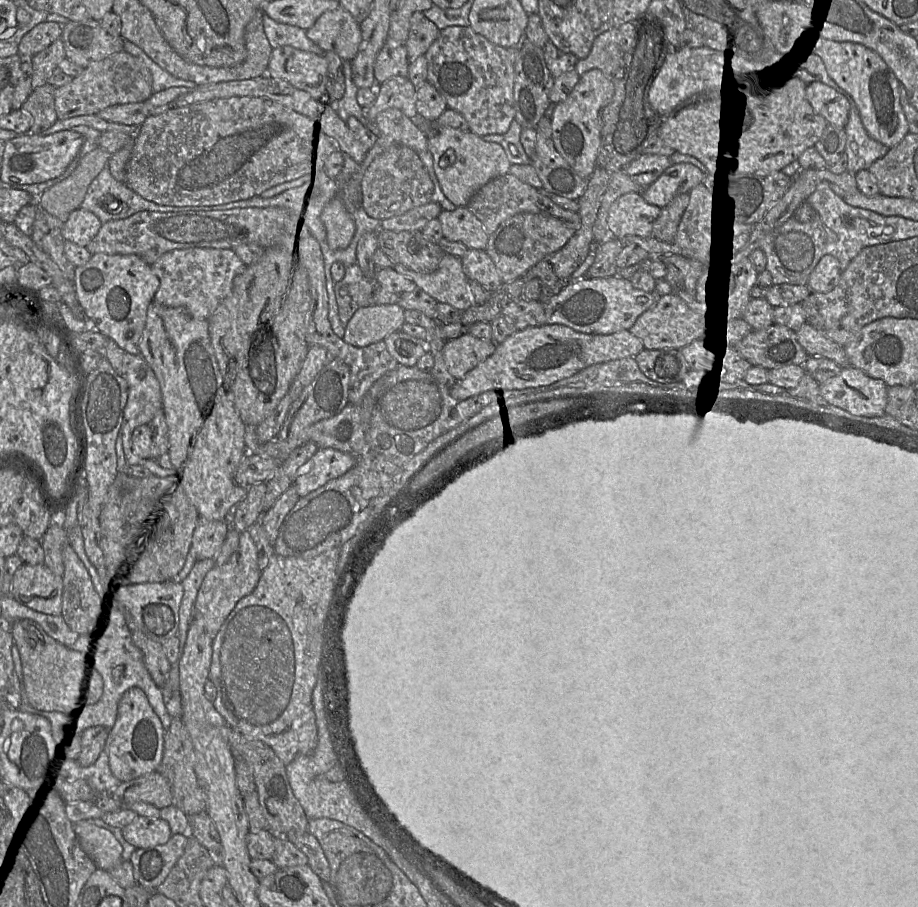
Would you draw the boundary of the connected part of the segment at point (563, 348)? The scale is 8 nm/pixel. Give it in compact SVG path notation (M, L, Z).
M545 324L517 330L503 342L489 357L471 369L466 375L449 388L450 394L457 400L465 400L490 390L513 390L550 385L561 379L570 377L578 371L597 363L608 362L625 357L636 357L644 350L643 342L629 330L621 330L613 334L587 334L578 332L562 324Z

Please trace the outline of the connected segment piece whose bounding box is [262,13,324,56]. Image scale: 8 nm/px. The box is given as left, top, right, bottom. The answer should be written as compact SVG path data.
M264 13L262 15L262 23L266 38L272 48L292 46L319 56L324 55L324 51L307 38L306 30L292 25L278 23Z

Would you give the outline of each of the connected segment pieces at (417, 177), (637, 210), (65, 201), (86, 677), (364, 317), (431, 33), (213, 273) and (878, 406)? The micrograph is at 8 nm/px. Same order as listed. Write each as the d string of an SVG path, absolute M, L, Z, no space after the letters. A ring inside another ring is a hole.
M388 146L362 173L363 208L373 219L384 221L431 202L433 182L417 152L407 146Z
M629 192L617 198L609 208L607 226L610 237L624 239L627 236L652 235L653 222L661 208L649 204L642 192Z
M96 147L87 153L79 160L76 168L66 179L55 185L52 185L50 188L46 189L39 197L35 197L36 206L39 205L49 214L55 216L64 223L73 210L80 208L88 186L107 164L110 155L111 154L100 147Z
M18 619L11 624L13 642L20 654L26 695L33 708L44 711L89 709L102 697L102 680L95 667L79 652L48 636L31 619Z
M398 304L369 305L360 308L345 328L344 341L355 347L366 347L397 331L405 323L404 309Z
M414 12L410 18L410 31L405 43L409 62L424 56L439 34L438 27L423 13Z
M183 248L161 255L151 269L159 279L153 301L167 307L183 308L196 319L208 319L229 294L235 276L245 265L232 249Z
M844 366L841 372L820 383L821 395L830 403L857 416L885 414L888 386L861 369Z

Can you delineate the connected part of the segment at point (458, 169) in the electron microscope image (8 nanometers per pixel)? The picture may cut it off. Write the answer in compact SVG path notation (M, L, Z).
M436 126L435 131L428 135L428 150L433 155L434 170L441 189L447 199L458 207L467 207L473 195L489 181L509 173L511 163L501 145L483 140L470 131L463 132L460 129L449 126Z

